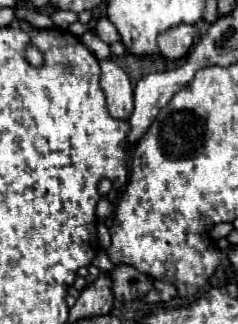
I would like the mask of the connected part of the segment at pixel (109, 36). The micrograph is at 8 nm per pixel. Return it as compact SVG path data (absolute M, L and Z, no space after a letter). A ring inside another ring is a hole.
M101 17L95 25L95 33L99 35L99 39L103 39L105 43L113 43L113 41L119 41L119 33L115 29L115 25L111 21L107 21L105 17Z

